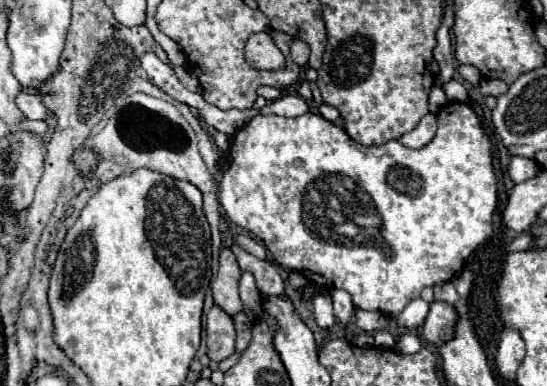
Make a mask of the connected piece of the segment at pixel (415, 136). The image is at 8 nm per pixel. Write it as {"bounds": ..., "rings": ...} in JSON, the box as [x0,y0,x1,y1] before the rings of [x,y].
{"bounds":[400,114,438,148],"rings":[[[426,114],[412,132],[408,132],[408,134],[404,134],[404,136],[400,138],[400,142],[402,142],[406,148],[422,148],[422,146],[426,146],[426,144],[434,138],[436,130],[438,130],[436,116],[434,116],[434,114]]]}

